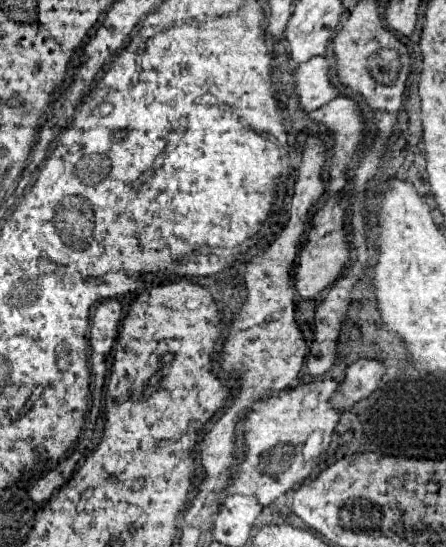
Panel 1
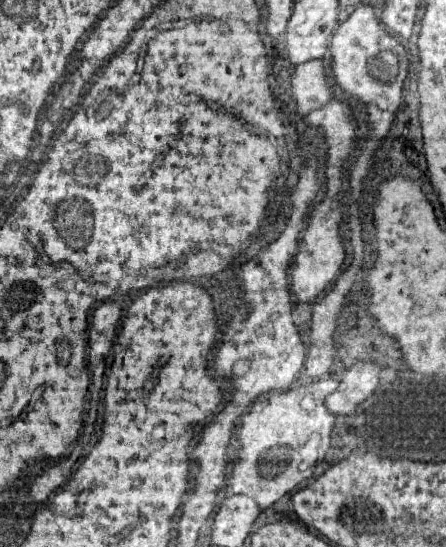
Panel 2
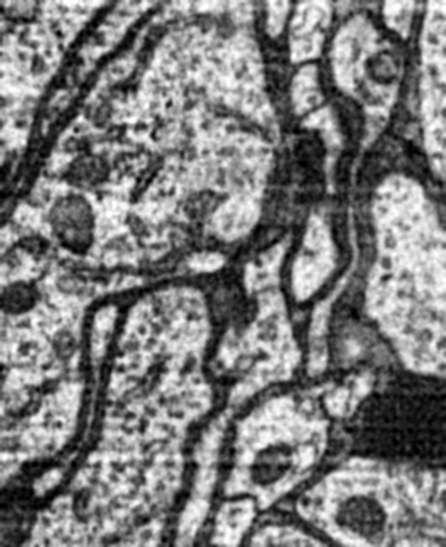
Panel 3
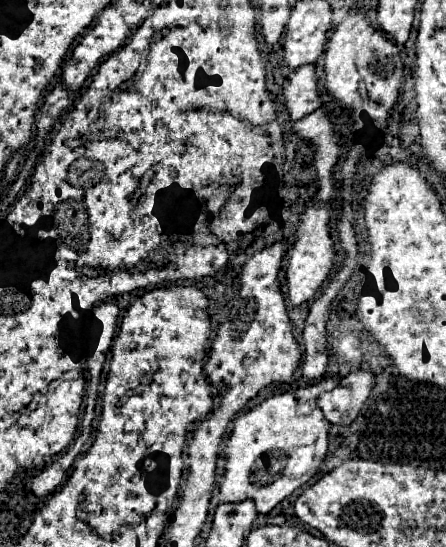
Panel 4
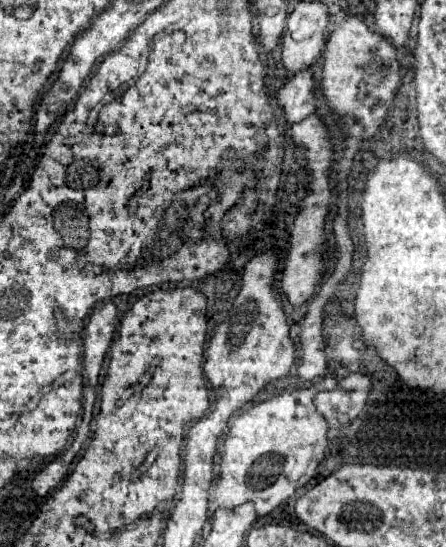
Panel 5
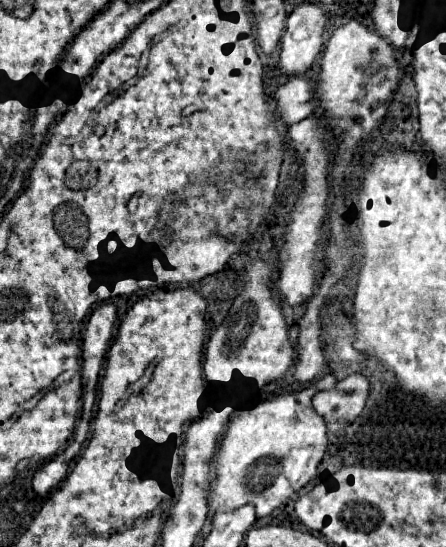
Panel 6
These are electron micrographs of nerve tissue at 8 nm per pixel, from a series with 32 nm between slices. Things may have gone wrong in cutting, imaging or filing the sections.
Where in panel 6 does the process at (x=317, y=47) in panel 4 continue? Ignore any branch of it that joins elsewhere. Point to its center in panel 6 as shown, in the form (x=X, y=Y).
(x=303, y=39)

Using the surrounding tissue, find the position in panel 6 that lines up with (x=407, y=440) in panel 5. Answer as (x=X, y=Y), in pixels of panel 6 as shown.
(x=407, y=440)

